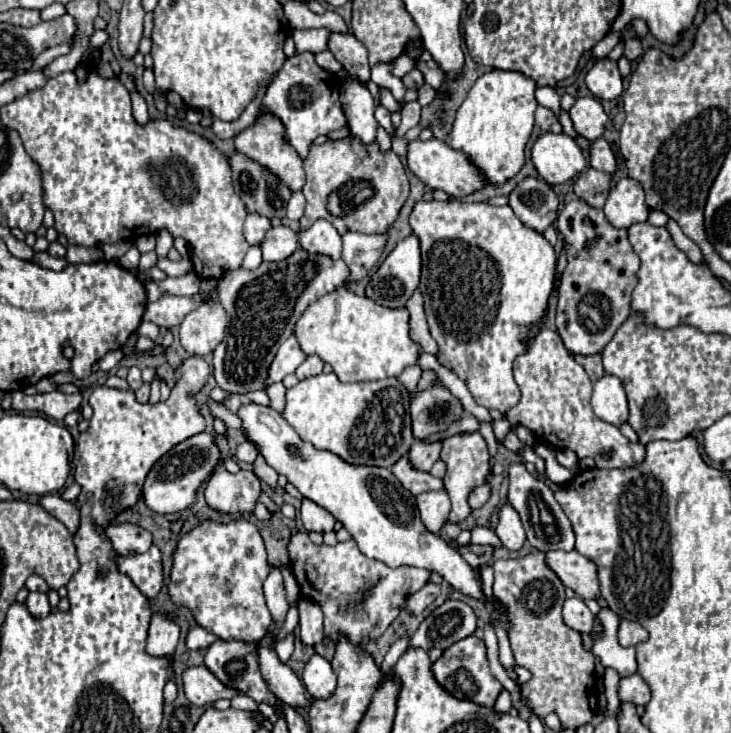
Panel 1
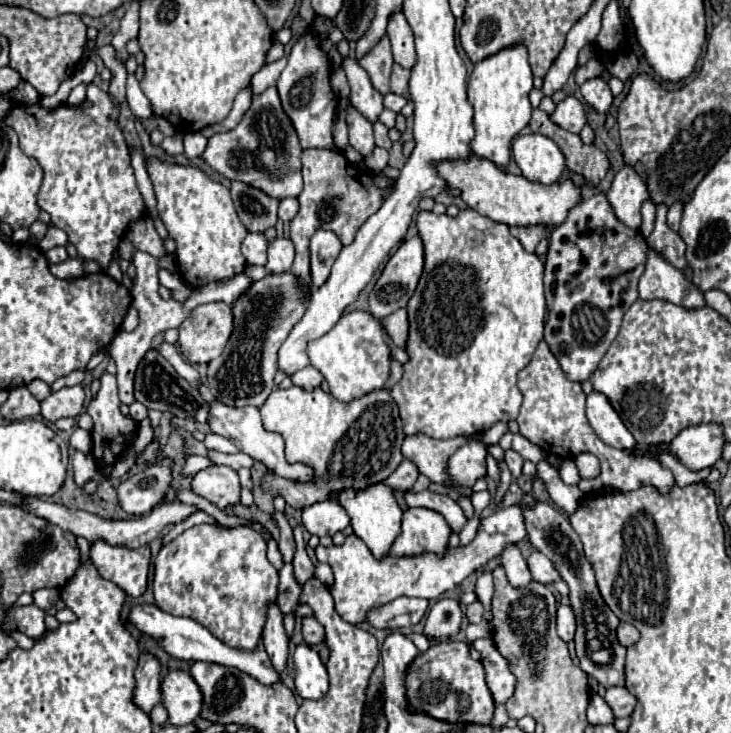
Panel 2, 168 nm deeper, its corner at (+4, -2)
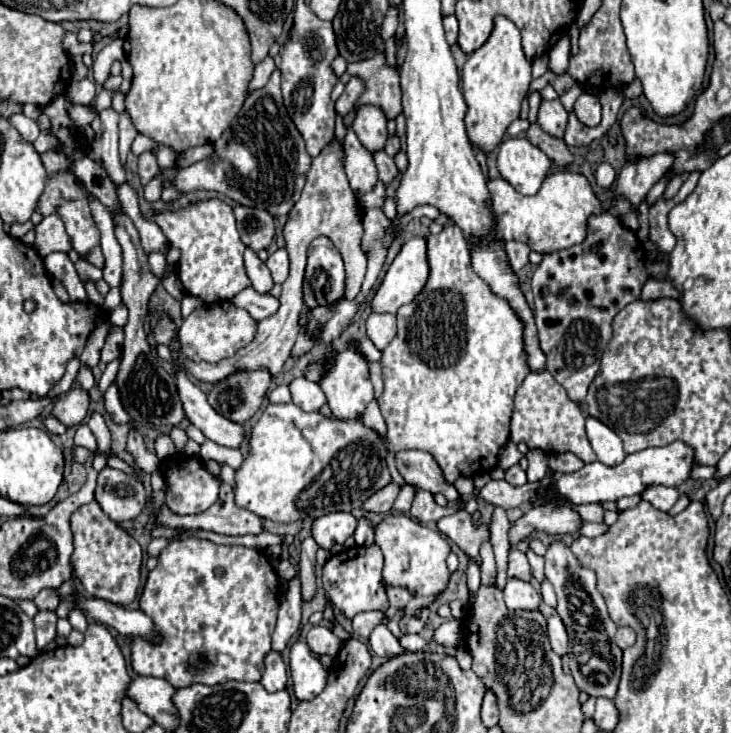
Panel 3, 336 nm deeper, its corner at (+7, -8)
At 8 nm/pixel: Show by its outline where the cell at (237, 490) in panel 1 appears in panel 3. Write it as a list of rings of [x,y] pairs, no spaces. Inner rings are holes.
[[[173,454],[161,462],[161,474],[167,484],[167,508],[179,516],[185,514],[199,514],[205,512],[211,504],[215,504],[219,496],[219,482],[215,476],[211,476],[203,462],[195,456],[187,454]]]

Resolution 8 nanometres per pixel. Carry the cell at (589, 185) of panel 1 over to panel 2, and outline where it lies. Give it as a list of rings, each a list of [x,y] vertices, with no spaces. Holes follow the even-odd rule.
[[[536,108],[532,112],[530,128],[532,128],[532,132],[552,138],[562,148],[562,152],[566,156],[566,166],[572,172],[584,176],[584,180],[590,186],[598,186],[600,180],[606,176],[608,166],[610,166],[606,154],[602,150],[598,150],[596,146],[586,146],[576,134],[570,134],[570,132],[562,130],[558,124],[550,122],[550,116],[546,112],[542,112],[540,108]]]

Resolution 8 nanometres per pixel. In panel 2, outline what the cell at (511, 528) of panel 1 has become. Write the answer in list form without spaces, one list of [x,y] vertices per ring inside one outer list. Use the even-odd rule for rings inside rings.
[[[516,544],[506,546],[502,550],[500,558],[502,558],[502,566],[506,570],[506,576],[508,576],[508,580],[510,580],[510,584],[514,588],[522,588],[532,580],[526,558],[522,556],[522,552],[520,552],[520,548]]]

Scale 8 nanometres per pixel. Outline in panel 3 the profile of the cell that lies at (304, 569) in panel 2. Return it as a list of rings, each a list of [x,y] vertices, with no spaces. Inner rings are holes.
[[[293,578],[287,588],[287,598],[281,602],[277,628],[273,632],[273,650],[283,654],[289,638],[299,630],[301,622],[301,588],[299,580]]]

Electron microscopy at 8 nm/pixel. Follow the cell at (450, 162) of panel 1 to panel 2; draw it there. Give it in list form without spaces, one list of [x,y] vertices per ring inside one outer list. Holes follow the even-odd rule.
[[[470,154],[466,162],[436,162],[438,176],[448,184],[448,188],[458,190],[460,198],[482,216],[494,222],[504,222],[508,226],[528,226],[528,224],[560,224],[564,222],[570,208],[578,204],[580,192],[572,182],[556,182],[550,186],[534,184],[524,176],[514,176],[500,170],[486,158]]]

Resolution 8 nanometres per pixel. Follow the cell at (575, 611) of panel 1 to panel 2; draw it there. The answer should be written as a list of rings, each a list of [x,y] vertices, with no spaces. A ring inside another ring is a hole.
[[[560,604],[558,606],[558,636],[564,642],[574,640],[574,632],[576,632],[576,618],[574,612],[570,610],[570,606]]]

